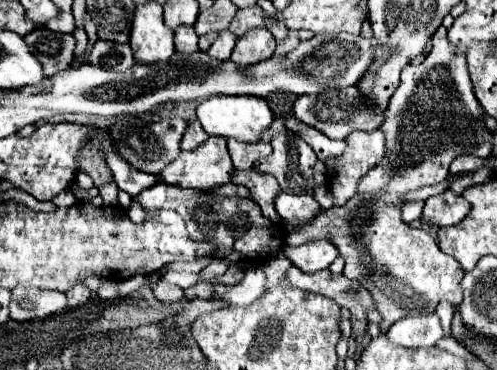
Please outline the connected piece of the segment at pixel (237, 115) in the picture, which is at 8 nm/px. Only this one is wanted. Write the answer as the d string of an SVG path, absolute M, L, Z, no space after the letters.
M226 95L210 97L198 105L196 113L208 135L216 135L224 139L232 137L232 139L246 141L246 143L262 141L262 133L274 121L274 113L270 111L268 103L258 97L226 97Z

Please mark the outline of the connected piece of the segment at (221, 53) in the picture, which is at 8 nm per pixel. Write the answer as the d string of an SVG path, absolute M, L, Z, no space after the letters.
M224 29L224 31L220 31L218 39L216 39L216 41L212 43L212 47L208 49L208 55L214 57L214 59L220 59L220 61L230 59L230 53L232 53L234 45L236 45L234 33L232 33L230 29Z

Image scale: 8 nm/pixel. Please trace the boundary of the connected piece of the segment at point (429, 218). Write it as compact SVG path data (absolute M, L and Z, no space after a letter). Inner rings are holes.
M444 191L436 197L426 199L422 221L432 223L436 227L456 225L462 217L466 217L470 211L470 203L462 199L462 195L456 195L452 191Z

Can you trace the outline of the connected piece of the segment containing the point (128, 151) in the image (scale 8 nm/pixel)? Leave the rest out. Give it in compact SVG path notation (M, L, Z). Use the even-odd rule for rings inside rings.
M166 117L166 119L156 121L156 123L146 123L142 119L134 119L132 125L124 125L124 123L116 121L108 129L108 137L112 141L112 149L122 159L126 159L134 169L146 171L146 173L158 173L166 163L170 163L172 159L178 157L180 139L184 135L186 125L188 123L184 119L180 119L180 117Z

